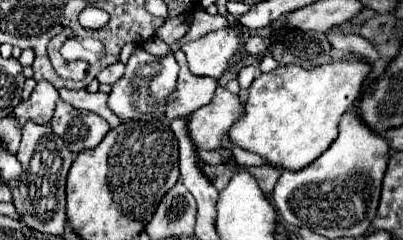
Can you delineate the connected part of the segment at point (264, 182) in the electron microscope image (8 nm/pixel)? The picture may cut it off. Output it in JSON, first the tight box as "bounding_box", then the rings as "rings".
{"bounding_box":[248,165,282,195],"rings":[[[272,165],[250,167],[248,171],[256,177],[256,181],[258,181],[260,189],[262,189],[266,195],[270,195],[270,193],[272,193],[272,189],[274,189],[274,185],[276,185],[276,181],[278,181],[280,173],[282,173],[282,169],[276,169],[276,167],[272,167]]]}

